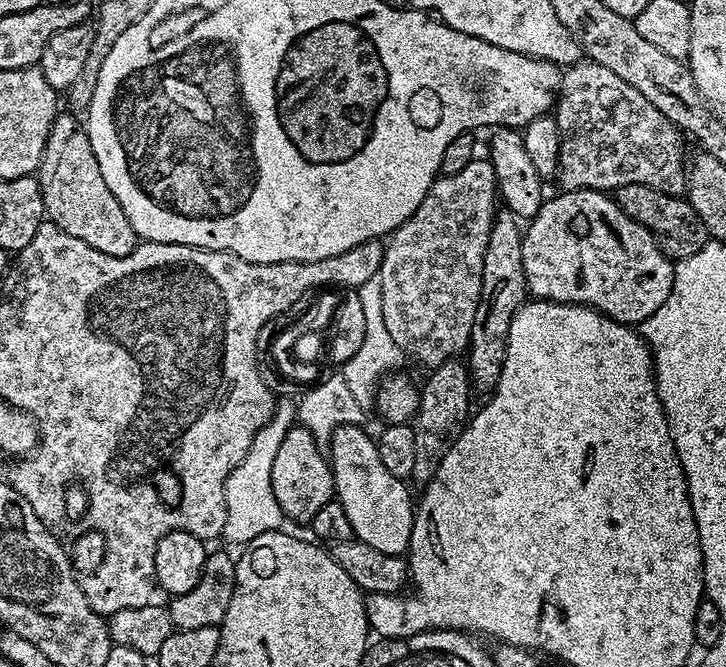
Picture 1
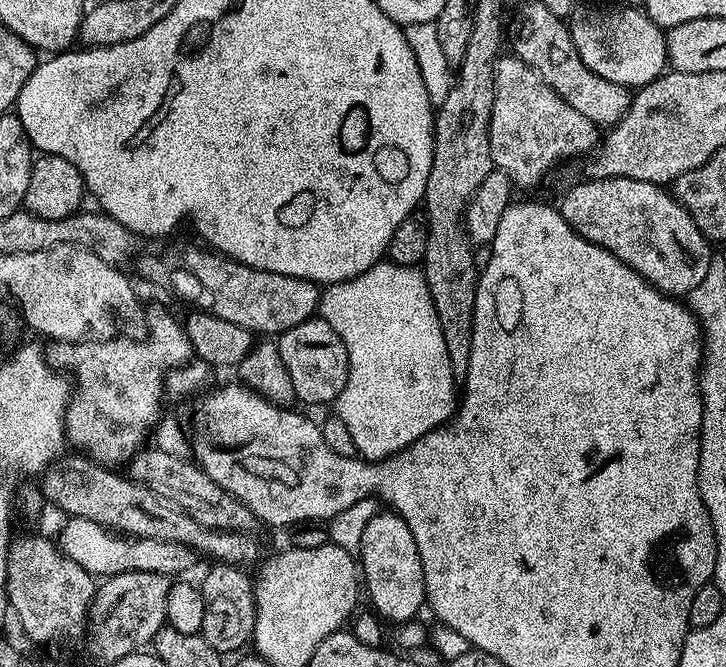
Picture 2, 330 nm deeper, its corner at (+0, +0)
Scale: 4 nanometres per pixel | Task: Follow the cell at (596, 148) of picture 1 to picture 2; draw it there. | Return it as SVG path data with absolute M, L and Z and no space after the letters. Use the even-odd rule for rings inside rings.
M514 54L501 55L496 62L494 102L488 137L492 163L512 179L517 189L532 188L548 176L548 171L563 160L572 160L583 152L591 153L598 144L597 125L591 124L574 106L561 99L545 84L533 68Z

